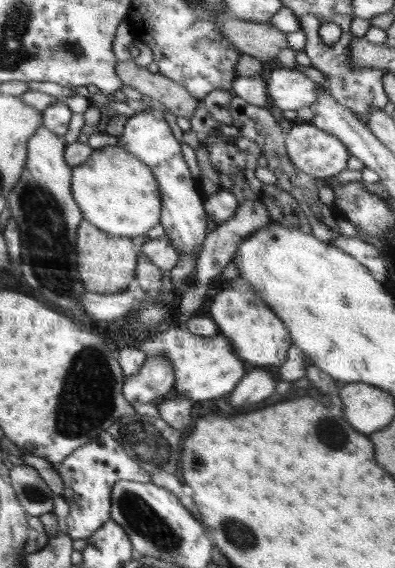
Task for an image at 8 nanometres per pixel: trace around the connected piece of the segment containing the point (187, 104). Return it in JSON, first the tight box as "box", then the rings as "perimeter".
{"box":[116,58,200,124],"perimeter":[[[134,58],[125,62],[119,59],[116,69],[125,84],[149,96],[155,103],[164,104],[183,124],[195,114],[200,100],[177,81],[159,72],[153,74],[147,67],[139,67]]]}

